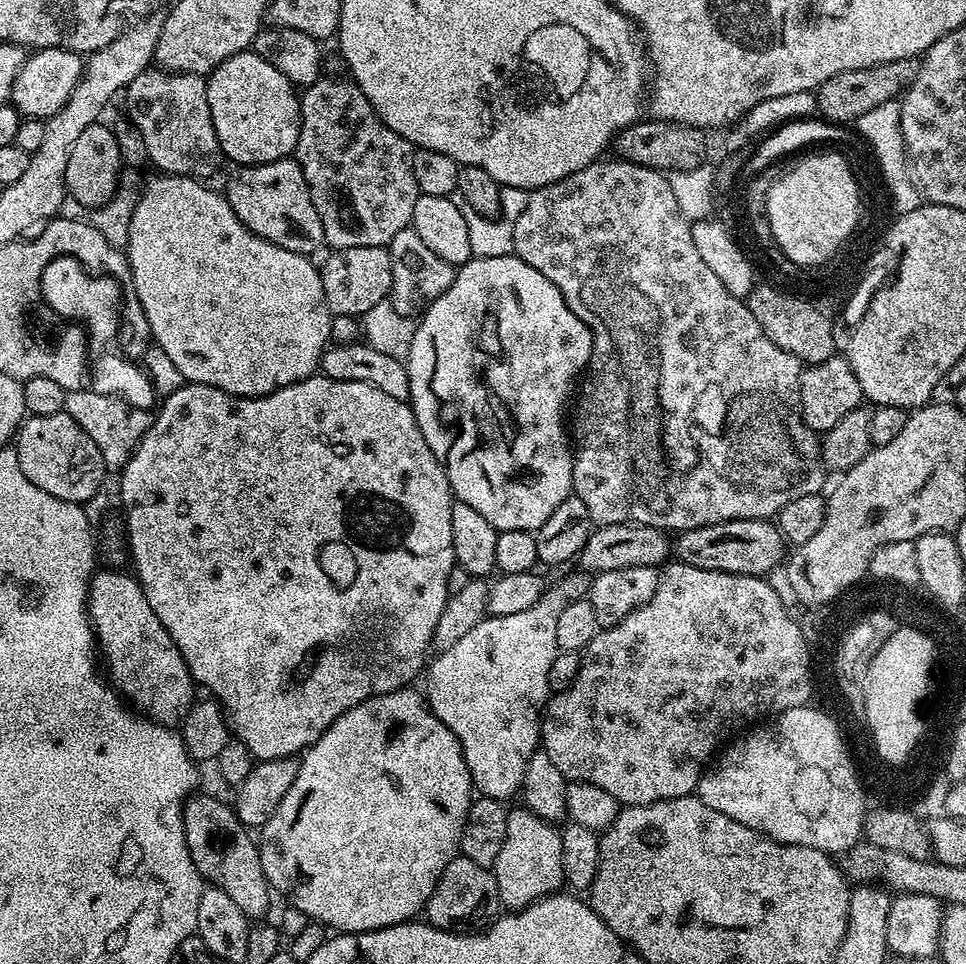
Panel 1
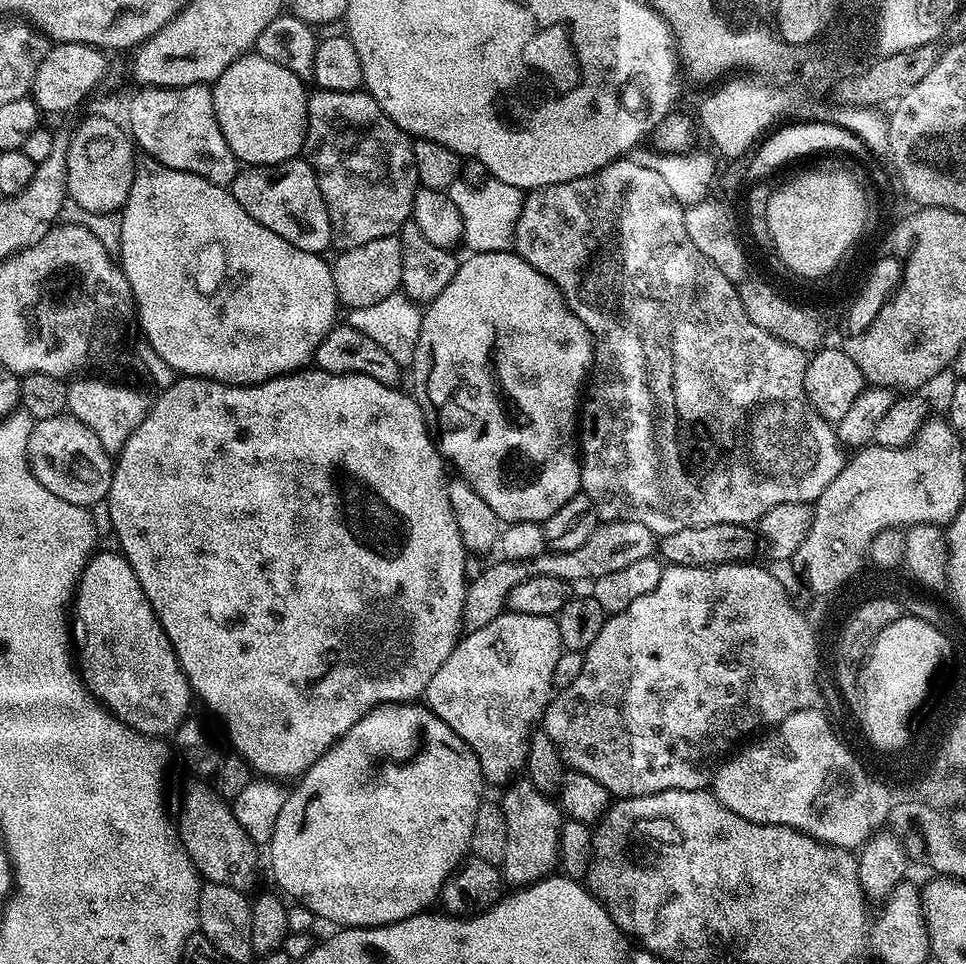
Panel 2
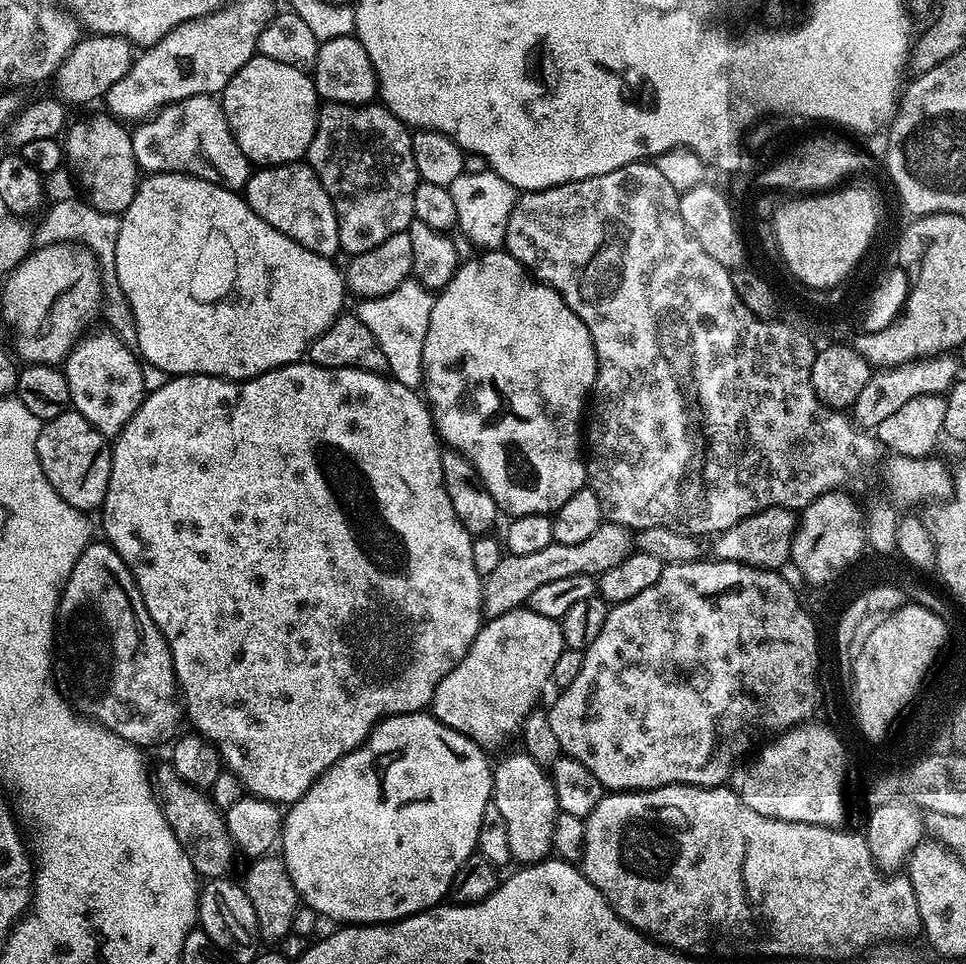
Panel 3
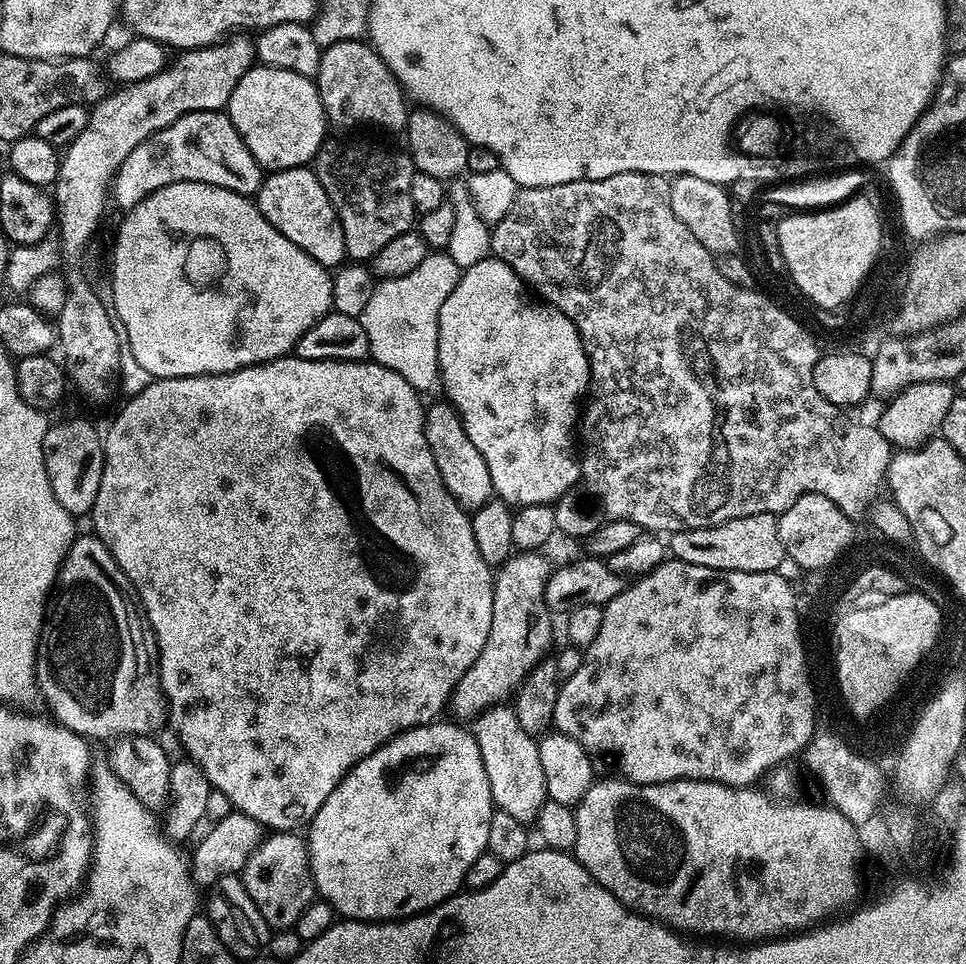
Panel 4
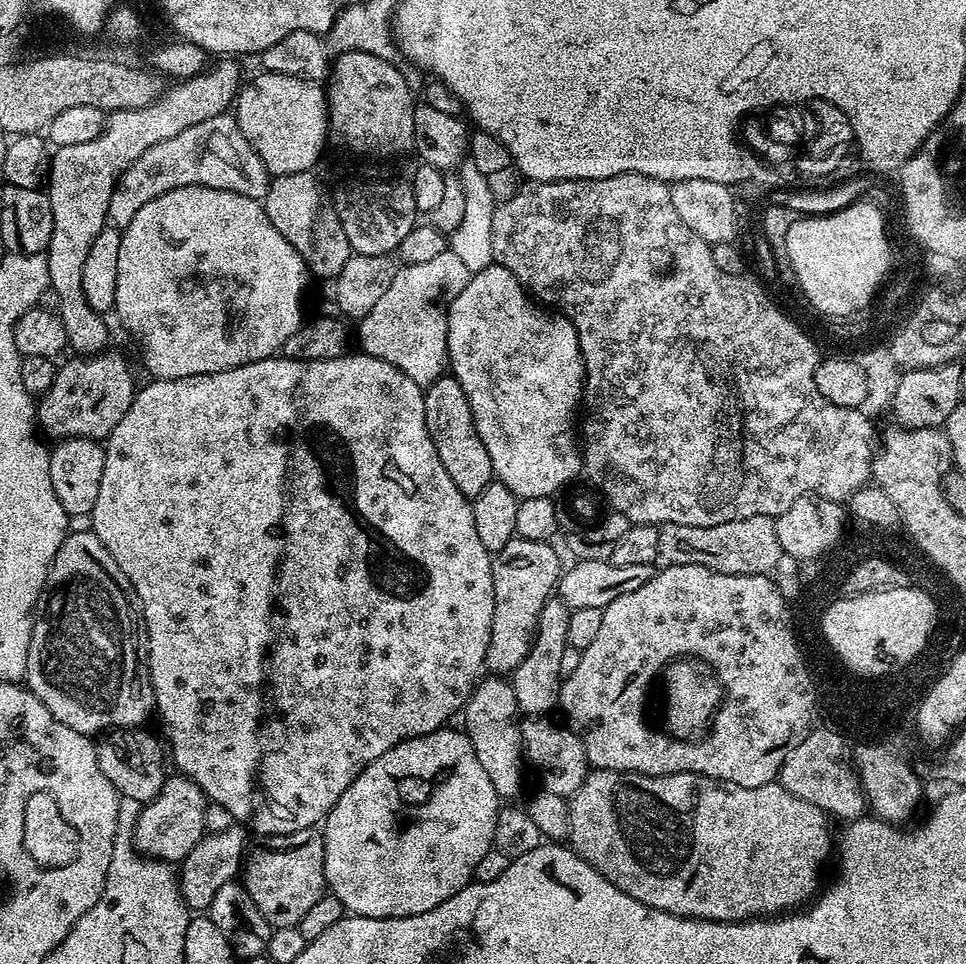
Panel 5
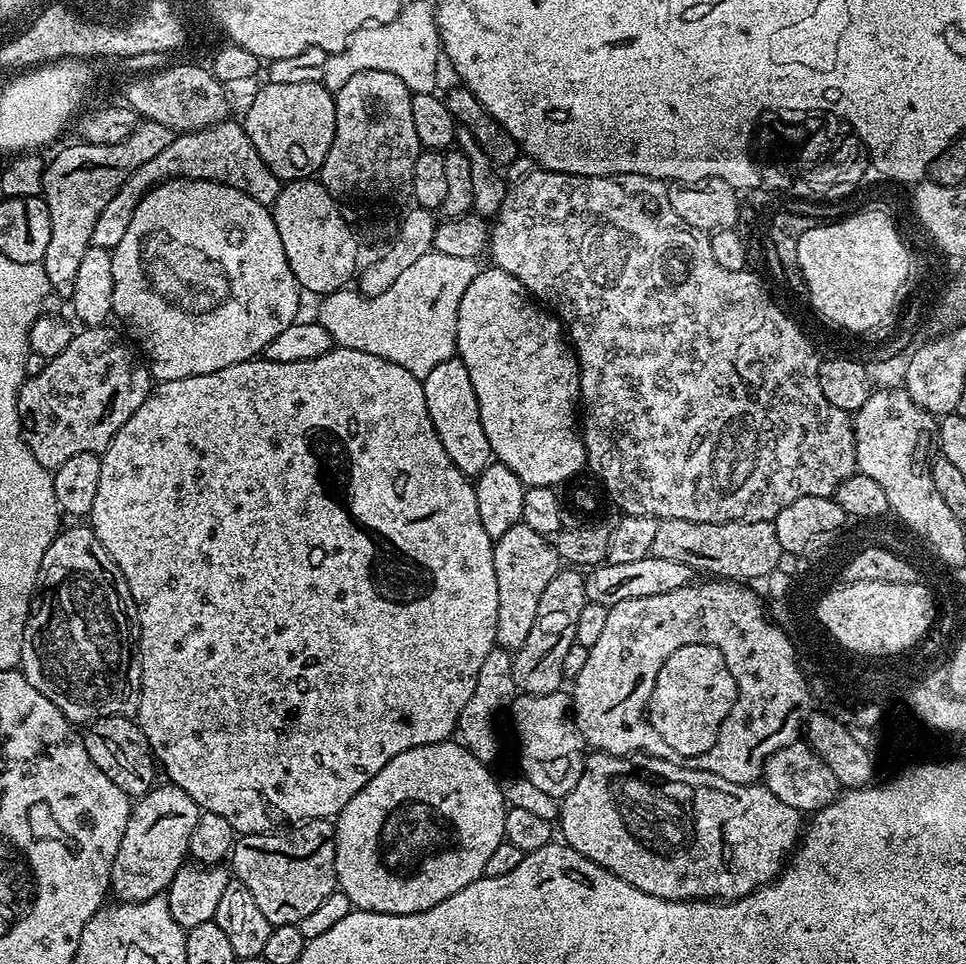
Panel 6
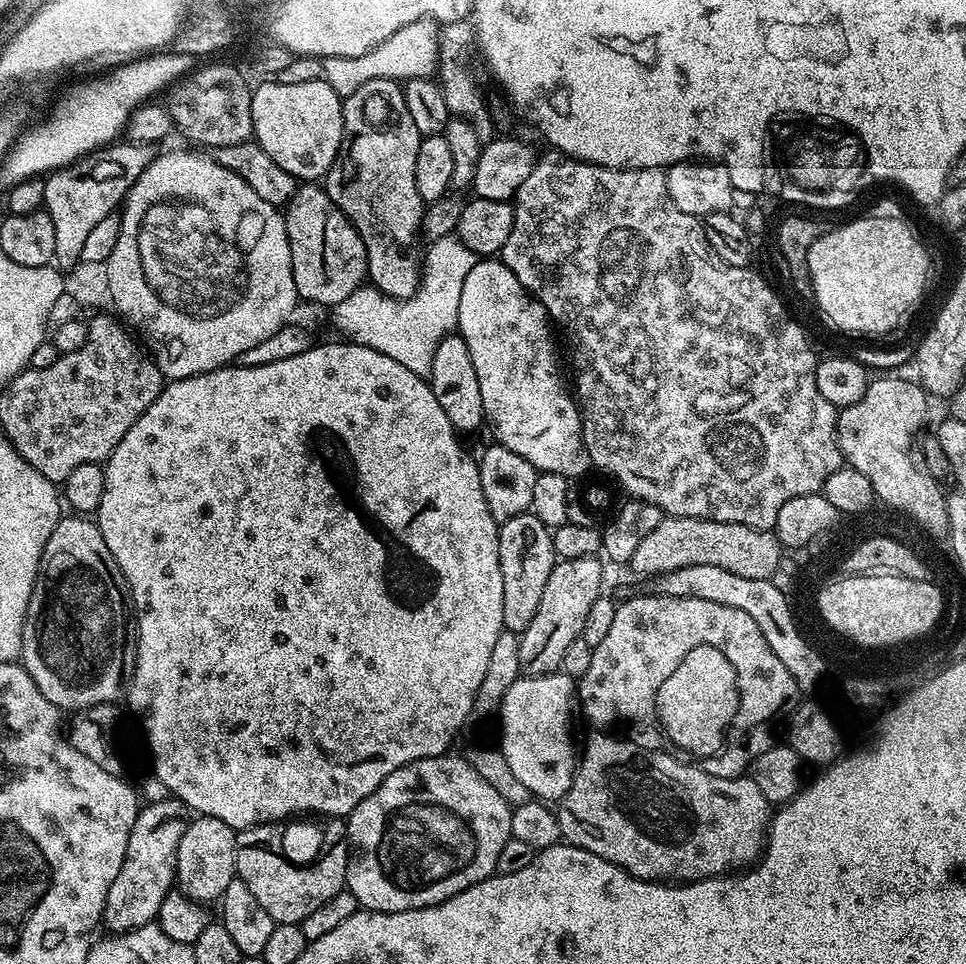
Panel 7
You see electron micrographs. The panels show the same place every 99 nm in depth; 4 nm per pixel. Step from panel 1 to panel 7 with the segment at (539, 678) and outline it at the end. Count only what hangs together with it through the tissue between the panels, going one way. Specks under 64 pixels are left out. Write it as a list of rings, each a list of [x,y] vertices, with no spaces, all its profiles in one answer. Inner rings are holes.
[[[531,511],[503,521],[500,524],[498,558],[502,570],[502,622],[507,631],[519,634],[534,619],[538,602],[542,602],[542,589],[550,579],[550,570],[554,570],[558,559],[552,545],[552,532],[538,522]]]

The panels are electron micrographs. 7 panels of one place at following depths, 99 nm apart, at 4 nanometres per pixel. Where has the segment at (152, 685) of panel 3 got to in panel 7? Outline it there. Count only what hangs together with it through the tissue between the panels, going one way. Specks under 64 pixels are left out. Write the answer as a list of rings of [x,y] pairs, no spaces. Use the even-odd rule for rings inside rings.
[[[68,514],[56,523],[40,555],[34,592],[38,604],[40,600],[40,609],[30,606],[24,615],[22,663],[30,678],[34,678],[38,690],[61,710],[123,701],[136,668],[134,612],[130,607],[126,578],[118,562],[114,562],[114,554],[106,547],[106,538],[102,538],[102,530],[95,519]]]

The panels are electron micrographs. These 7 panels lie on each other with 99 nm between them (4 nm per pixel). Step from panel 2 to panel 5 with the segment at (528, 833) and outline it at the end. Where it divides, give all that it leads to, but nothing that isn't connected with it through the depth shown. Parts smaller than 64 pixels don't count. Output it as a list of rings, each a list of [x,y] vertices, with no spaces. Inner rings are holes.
[[[504,678],[488,679],[492,680],[481,679],[468,695],[468,702],[462,709],[462,728],[474,746],[474,754],[478,754],[482,770],[486,770],[490,782],[494,782],[494,790],[501,798],[508,798],[518,795],[524,788],[524,743],[520,737],[518,709],[511,683]]]

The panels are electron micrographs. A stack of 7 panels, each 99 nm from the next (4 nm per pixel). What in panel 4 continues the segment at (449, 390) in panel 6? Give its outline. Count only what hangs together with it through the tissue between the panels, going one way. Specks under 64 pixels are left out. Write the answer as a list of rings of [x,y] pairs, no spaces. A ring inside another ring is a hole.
[[[451,403],[428,404],[424,413],[424,429],[426,442],[434,454],[434,463],[438,466],[438,474],[442,474],[442,482],[446,482],[446,490],[450,490],[453,498],[460,503],[465,512],[471,514],[479,511],[494,498],[492,483],[490,482],[490,466],[486,466],[486,458],[470,442],[470,434],[460,421]]]

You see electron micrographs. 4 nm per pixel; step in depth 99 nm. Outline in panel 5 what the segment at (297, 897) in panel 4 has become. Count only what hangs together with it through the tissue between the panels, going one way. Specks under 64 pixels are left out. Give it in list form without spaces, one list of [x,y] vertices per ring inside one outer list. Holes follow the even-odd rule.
[[[319,827],[302,828],[281,836],[266,836],[242,861],[242,883],[254,906],[273,928],[300,925],[318,898],[326,894],[324,883],[324,834]]]

